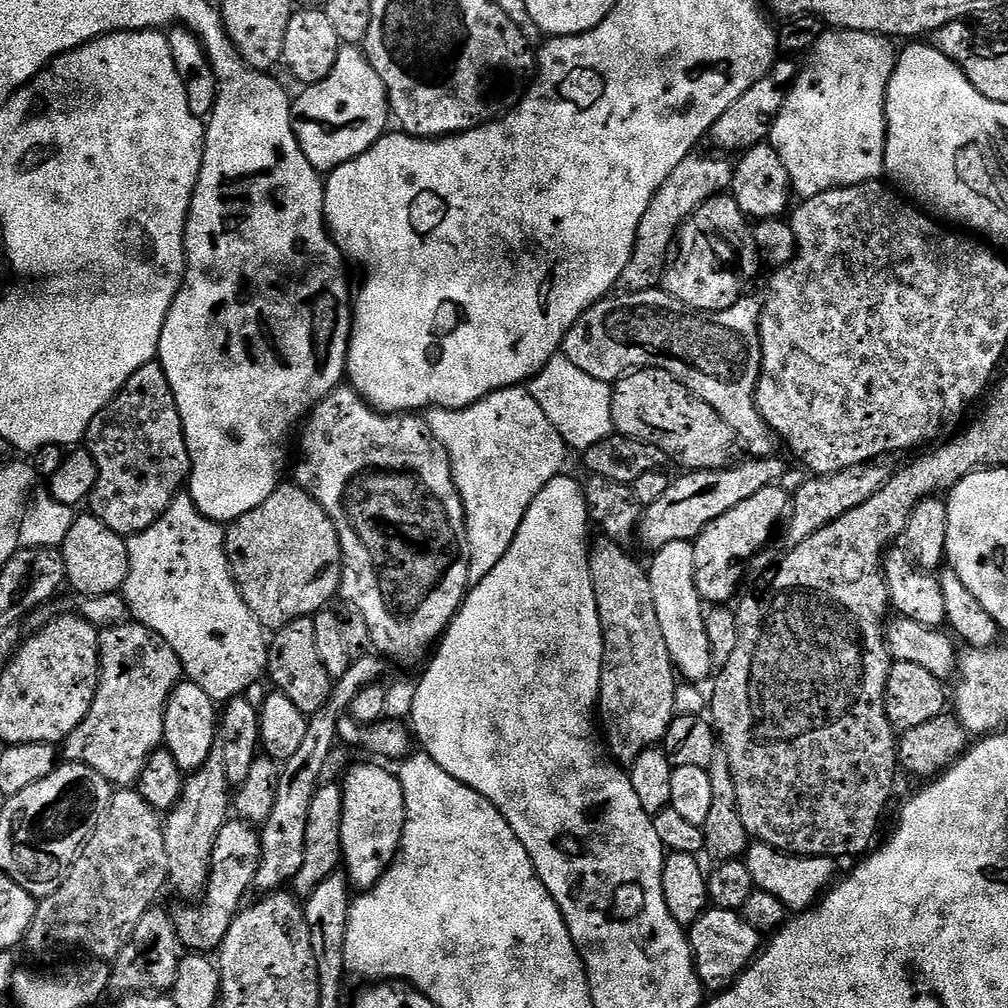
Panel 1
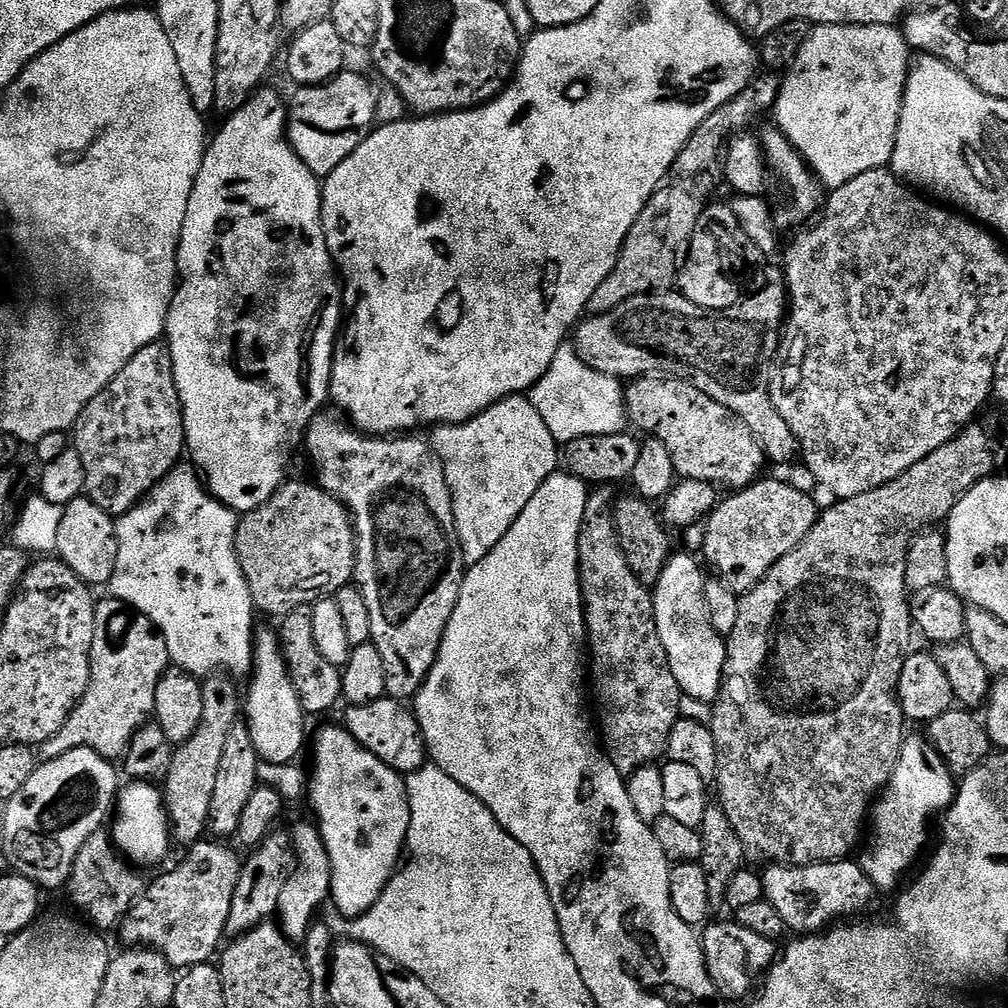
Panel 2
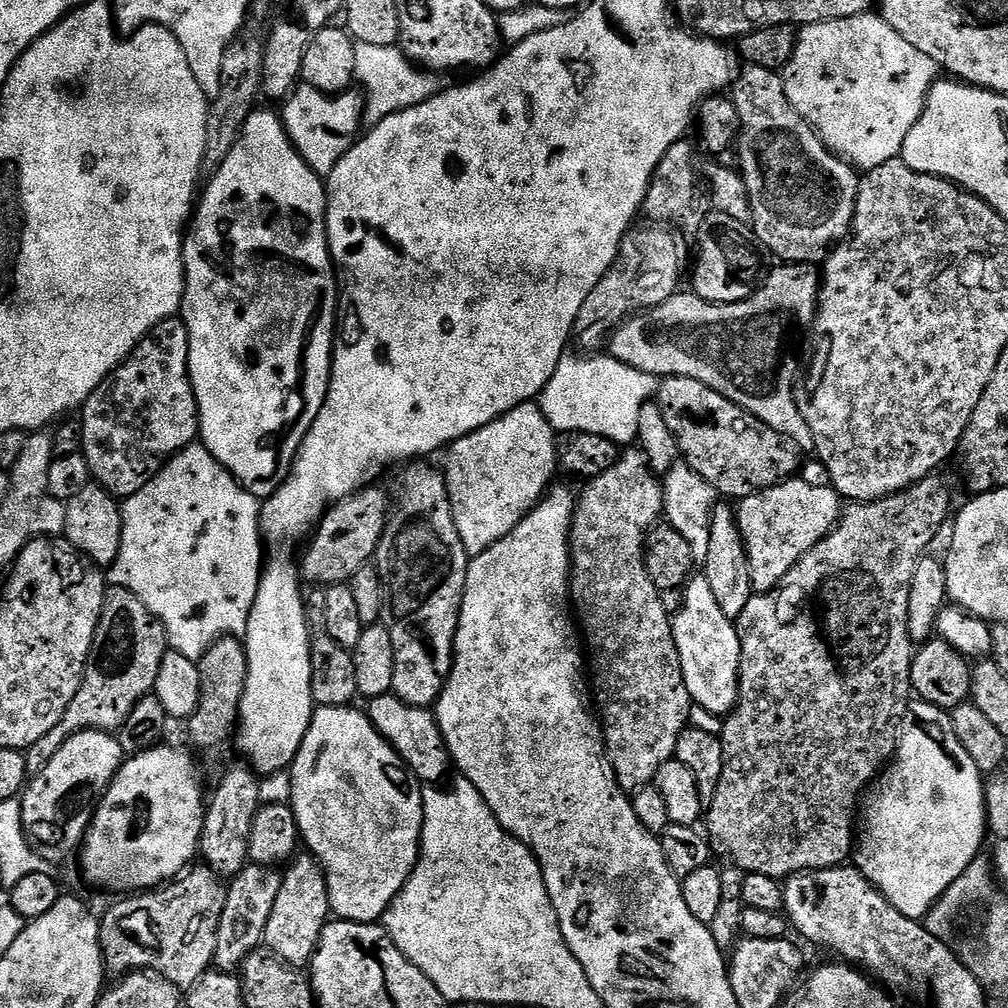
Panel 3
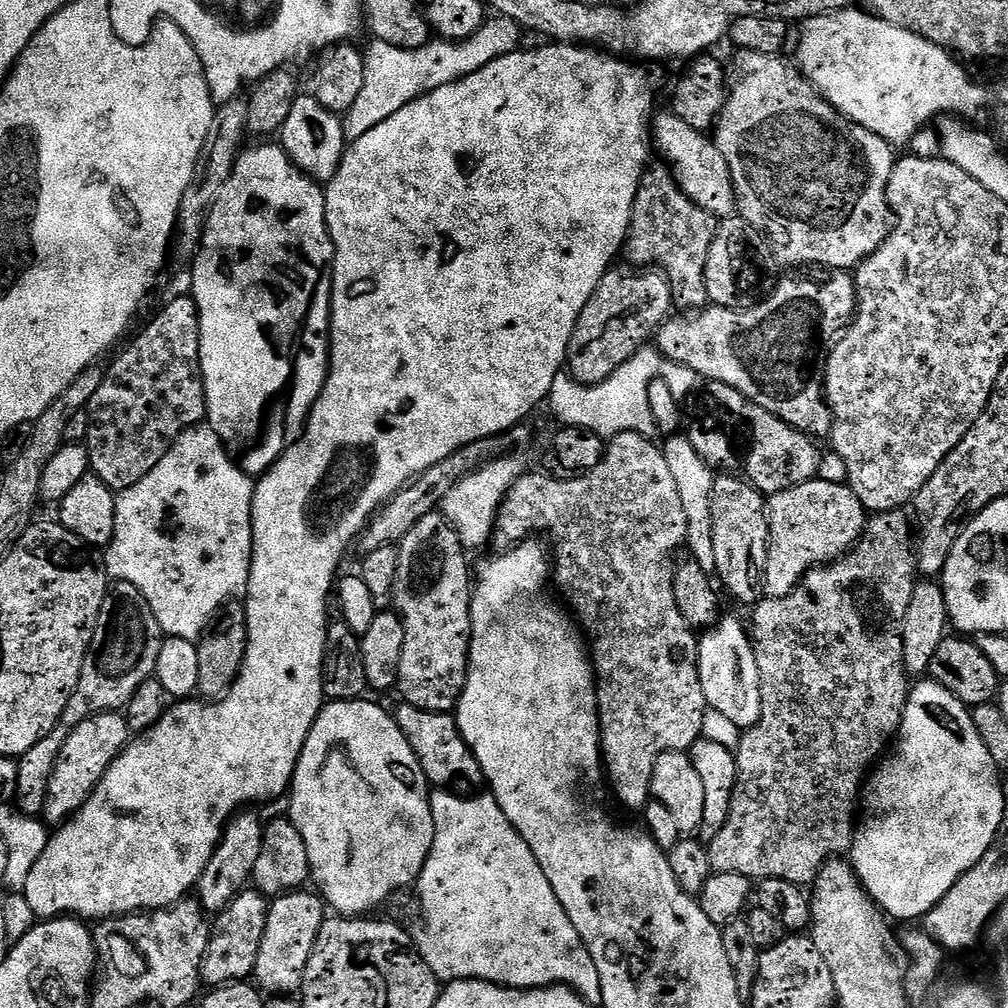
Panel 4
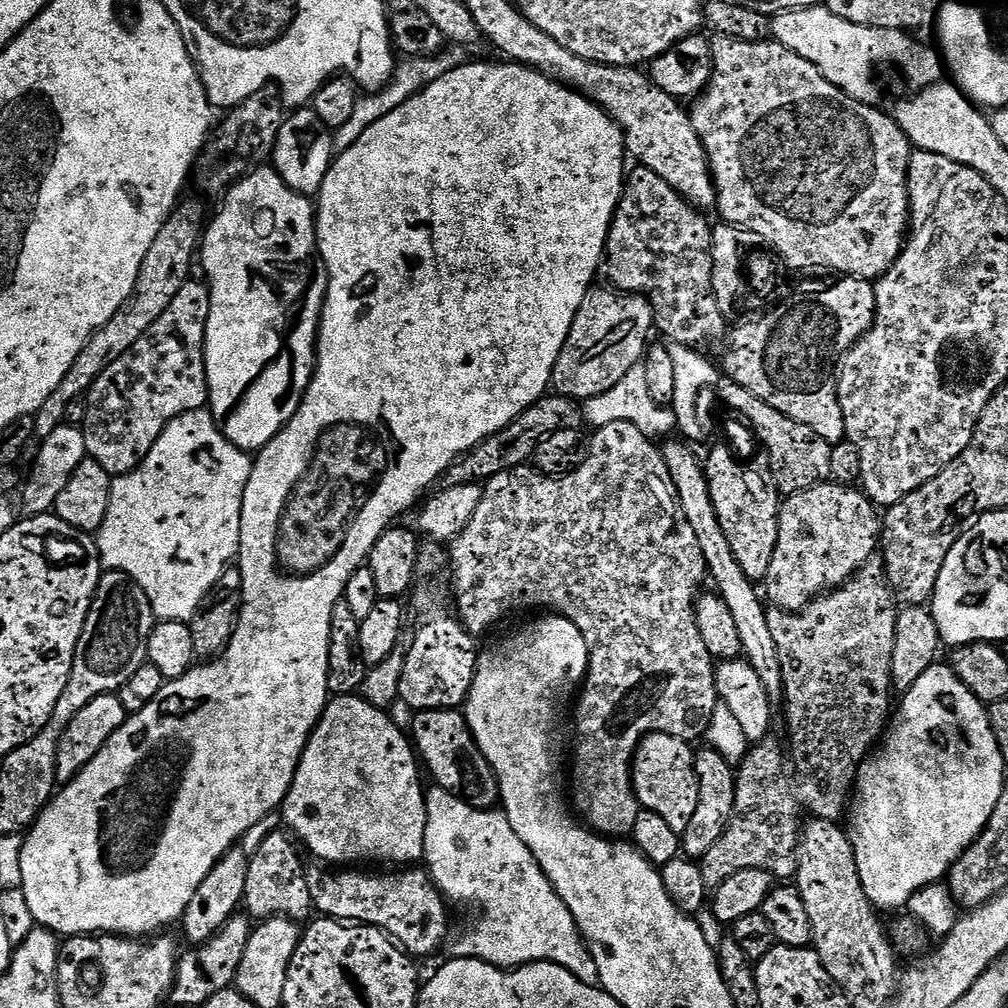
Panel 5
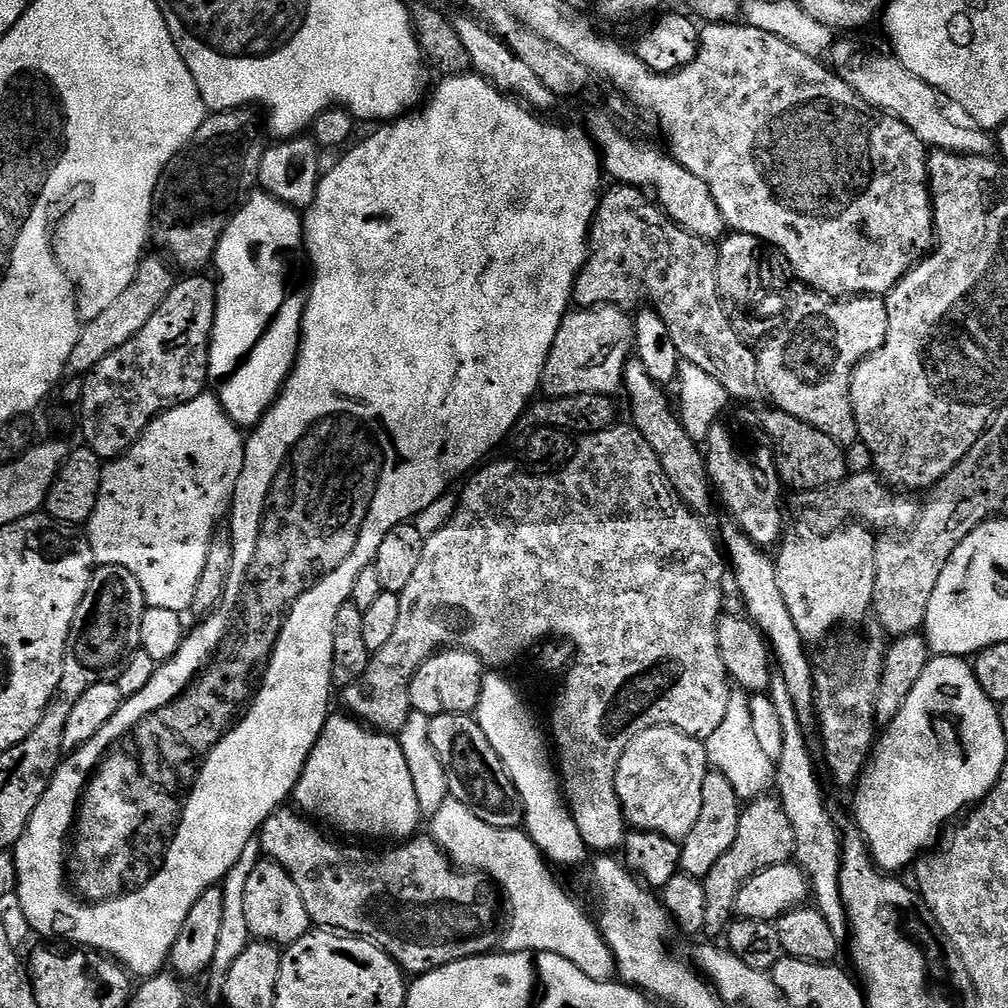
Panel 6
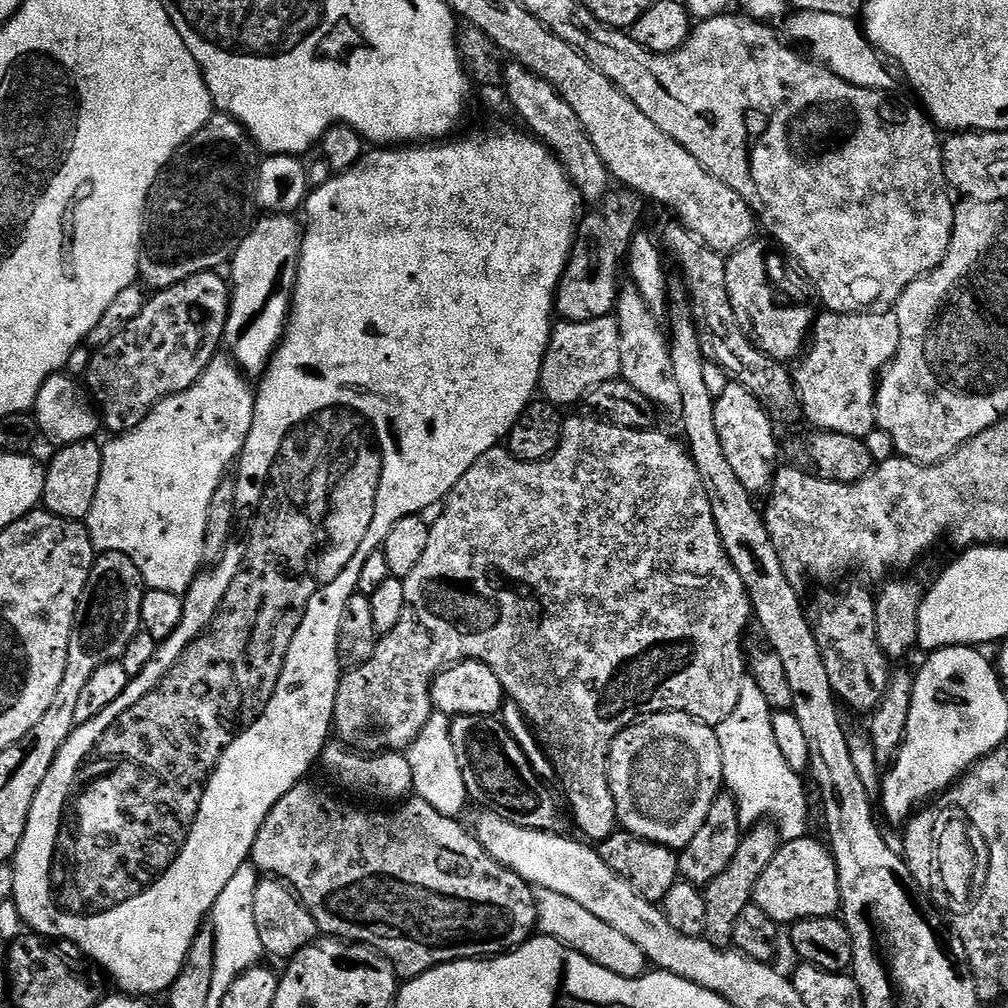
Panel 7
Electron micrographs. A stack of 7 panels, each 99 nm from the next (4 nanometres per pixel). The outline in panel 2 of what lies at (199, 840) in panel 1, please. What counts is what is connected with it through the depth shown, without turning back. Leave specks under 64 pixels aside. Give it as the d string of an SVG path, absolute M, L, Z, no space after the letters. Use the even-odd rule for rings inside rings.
M213 674L203 681L202 722L187 743L179 745L173 754L173 766L166 779L166 804L169 809L170 827L177 845L191 846L209 831L214 788L222 766L226 740L242 716L242 688L228 674Z

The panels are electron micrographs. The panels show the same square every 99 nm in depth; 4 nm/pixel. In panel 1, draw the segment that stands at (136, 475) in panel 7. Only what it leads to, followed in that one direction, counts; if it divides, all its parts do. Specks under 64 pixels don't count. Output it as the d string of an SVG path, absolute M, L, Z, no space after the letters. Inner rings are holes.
M187 494L175 496L168 509L162 514L162 518L154 522L154 526L150 526L145 532L139 532L138 535L128 540L128 577L122 589L124 602L128 605L131 619L137 624L144 624L150 630L154 630L154 634L162 637L170 646L170 650L178 654L183 675L193 680L198 686L202 686L202 690L206 690L206 694L210 694L210 698L217 702L227 702L233 700L235 696L245 695L249 691L247 688L254 687L260 679L263 681L268 671L269 641L266 639L266 629L260 625L258 618L254 618L250 606L246 606L234 582L224 550L224 533L225 529L217 521L206 518L196 509L196 504L191 496Z

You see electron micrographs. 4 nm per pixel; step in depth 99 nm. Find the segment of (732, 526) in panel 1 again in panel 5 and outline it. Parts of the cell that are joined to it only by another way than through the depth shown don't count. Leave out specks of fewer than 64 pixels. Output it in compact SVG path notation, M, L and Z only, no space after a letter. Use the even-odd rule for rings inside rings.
M832 483L816 484L812 488L795 492L781 503L778 546L774 546L774 558L770 558L768 576L762 582L769 605L782 608L785 612L800 612L816 597L831 592L833 588L839 588L867 560L877 555L882 544L882 516L877 505L873 504L859 487L847 488L844 484Z

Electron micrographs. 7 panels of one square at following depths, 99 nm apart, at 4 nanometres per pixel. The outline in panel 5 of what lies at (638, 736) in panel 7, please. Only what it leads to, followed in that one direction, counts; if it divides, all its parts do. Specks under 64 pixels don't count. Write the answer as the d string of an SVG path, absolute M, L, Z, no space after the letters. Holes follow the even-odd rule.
M651 732L640 741L636 748L636 757L632 759L632 785L640 799L641 809L666 818L666 823L674 831L684 833L686 826L690 826L690 818L694 818L694 810L698 810L698 774L693 745L665 732Z

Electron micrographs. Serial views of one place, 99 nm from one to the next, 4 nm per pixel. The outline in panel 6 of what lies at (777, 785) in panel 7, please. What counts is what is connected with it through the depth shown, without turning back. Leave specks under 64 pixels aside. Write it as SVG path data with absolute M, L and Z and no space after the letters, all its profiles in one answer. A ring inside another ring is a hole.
M740 694L733 695L726 718L722 718L722 726L718 726L718 730L714 730L714 734L707 737L706 743L711 763L730 778L736 792L741 794L756 792L752 794L760 794L767 789L764 787L771 780L773 783L777 779L777 765L762 750L762 745L758 742L758 734L755 733L751 706L747 699L744 698L743 700L740 697Z

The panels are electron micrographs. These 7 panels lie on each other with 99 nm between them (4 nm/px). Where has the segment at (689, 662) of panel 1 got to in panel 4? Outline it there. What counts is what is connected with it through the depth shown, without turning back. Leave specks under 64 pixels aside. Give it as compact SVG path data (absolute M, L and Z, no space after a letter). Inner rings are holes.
M721 617L697 641L699 682L708 707L741 728L752 728L761 717L761 684L751 637L740 621Z

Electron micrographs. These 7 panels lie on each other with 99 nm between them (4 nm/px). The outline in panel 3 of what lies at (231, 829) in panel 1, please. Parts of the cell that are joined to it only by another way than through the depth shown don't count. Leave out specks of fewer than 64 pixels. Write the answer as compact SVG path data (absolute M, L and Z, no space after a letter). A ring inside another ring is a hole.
M207 866L193 867L179 878L155 889L139 894L128 894L120 900L100 921L100 948L104 951L104 966L113 977L129 972L147 970L164 977L178 989L189 990L213 967L214 950L218 946L218 922L222 922L222 910L228 893L225 881Z

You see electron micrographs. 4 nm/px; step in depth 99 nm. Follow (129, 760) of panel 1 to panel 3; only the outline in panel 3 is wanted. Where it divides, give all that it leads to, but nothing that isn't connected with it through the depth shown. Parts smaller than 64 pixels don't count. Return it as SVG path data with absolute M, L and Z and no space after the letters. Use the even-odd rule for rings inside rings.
M115 586L107 589L102 618L94 634L92 653L84 671L74 702L66 706L66 714L50 730L50 734L38 738L34 746L26 749L26 766L29 777L46 770L50 758L62 750L62 742L79 732L96 728L100 732L115 733L130 717L135 704L155 689L158 666L169 651L168 635L160 620L130 590Z

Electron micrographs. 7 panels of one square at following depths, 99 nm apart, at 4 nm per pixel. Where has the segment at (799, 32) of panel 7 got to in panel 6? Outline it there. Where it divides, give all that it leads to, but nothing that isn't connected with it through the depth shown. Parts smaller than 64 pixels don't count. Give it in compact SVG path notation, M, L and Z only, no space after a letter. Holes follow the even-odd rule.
M840 38L833 43L830 64L836 75L842 77L866 102L889 112L910 126L929 149L972 156L987 156L992 152L993 137L991 140L988 137L991 135L979 126L959 124L958 121L951 120L940 105L940 93L925 80L915 76L909 65L903 64L895 55L883 56L880 52L871 52L860 40L848 39L852 38Z

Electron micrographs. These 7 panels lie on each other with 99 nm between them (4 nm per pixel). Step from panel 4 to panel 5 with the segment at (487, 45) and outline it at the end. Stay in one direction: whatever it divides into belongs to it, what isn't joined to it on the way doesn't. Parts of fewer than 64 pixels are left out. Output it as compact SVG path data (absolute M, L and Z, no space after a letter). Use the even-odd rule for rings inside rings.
M451 45L446 49L436 53L434 56L414 56L403 59L396 67L392 75L391 82L381 90L373 91L364 97L361 97L360 103L353 111L353 117L346 122L345 126L335 129L332 138L332 151L339 154L350 150L358 138L369 129L378 119L384 118L386 114L397 109L402 102L408 101L414 94L422 91L431 82L437 81L450 70L456 69L460 64L467 61L467 49L463 45Z

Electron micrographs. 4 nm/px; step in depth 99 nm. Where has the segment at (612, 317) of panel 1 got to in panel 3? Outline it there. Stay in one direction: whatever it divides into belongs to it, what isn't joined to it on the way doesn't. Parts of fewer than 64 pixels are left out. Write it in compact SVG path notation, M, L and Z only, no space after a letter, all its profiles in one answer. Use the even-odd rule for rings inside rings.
M780 266L777 272L765 278L761 288L759 285L751 296L733 304L712 304L691 290L677 291L666 302L628 317L610 337L610 354L618 362L657 378L694 378L766 422L770 430L778 430L778 434L791 440L797 449L812 450L814 438L806 418L800 412L798 388L796 392L796 371L800 368L796 355L800 352L800 339L816 323L822 276L819 271L811 272L804 267L808 266Z

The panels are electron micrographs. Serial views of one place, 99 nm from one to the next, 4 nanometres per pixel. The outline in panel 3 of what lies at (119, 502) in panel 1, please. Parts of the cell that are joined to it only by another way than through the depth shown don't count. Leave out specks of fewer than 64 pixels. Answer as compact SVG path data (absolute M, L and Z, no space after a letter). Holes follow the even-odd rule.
M183 319L164 320L149 330L133 348L136 349L132 357L120 363L82 406L84 461L88 464L91 479L117 498L138 494L150 478L157 476L177 452L187 448L200 434L198 402L188 373L190 338Z

